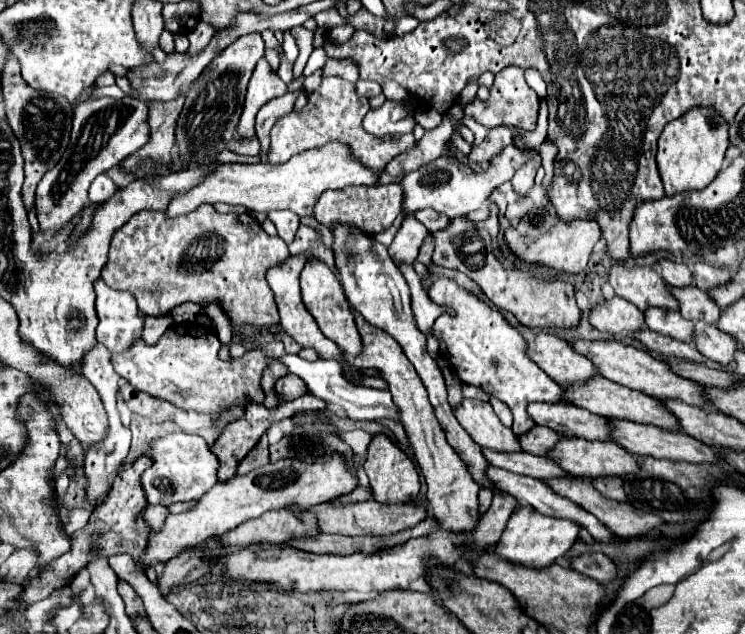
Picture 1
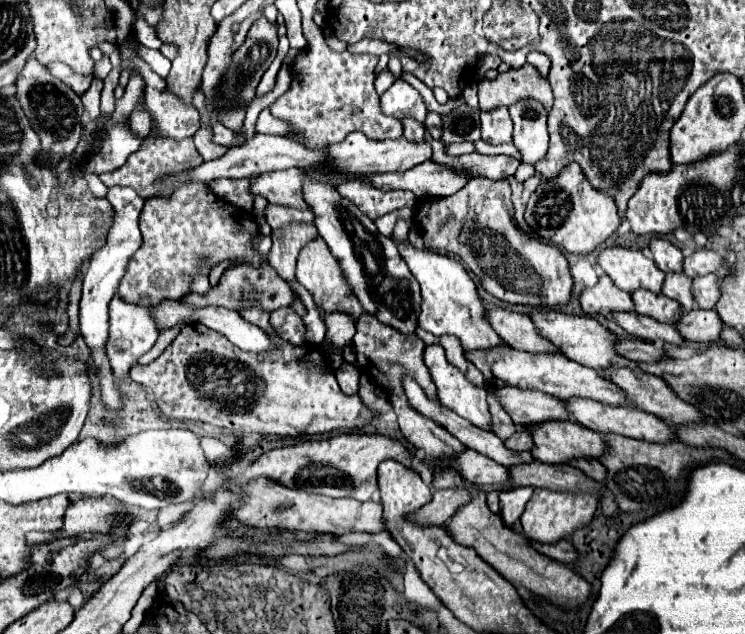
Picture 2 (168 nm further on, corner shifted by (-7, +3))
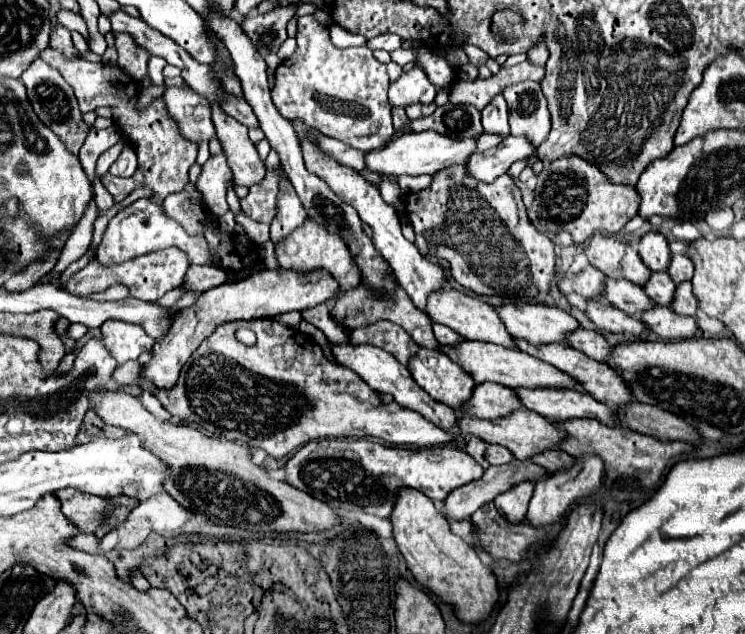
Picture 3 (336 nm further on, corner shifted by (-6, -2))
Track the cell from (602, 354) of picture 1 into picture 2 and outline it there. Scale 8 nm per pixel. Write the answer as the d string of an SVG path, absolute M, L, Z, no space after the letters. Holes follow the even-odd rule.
M538 310L538 312L532 312L530 318L534 320L534 324L542 336L546 336L552 344L556 344L566 358L570 358L582 366L594 368L596 372L600 368L636 368L636 370L640 370L634 360L624 360L624 356L616 356L616 352L612 352L612 340L616 340L616 336L606 326L602 326L598 320L594 320L590 316L570 316L570 314L552 312L552 310Z

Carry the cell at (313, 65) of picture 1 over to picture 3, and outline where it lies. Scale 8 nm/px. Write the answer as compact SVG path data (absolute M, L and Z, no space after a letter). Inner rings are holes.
M335 23L329 25L329 31L331 31L331 41L337 47L355 47L355 45L365 45L367 43L367 37L359 37L355 33L351 35L351 33L347 33L347 29L343 29L341 25L335 25Z

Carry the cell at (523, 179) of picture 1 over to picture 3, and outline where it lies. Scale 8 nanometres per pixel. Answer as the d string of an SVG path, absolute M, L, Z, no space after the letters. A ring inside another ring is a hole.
M521 81L503 89L509 105L511 135L525 135L533 145L541 145L551 129L547 99L541 85L535 81Z

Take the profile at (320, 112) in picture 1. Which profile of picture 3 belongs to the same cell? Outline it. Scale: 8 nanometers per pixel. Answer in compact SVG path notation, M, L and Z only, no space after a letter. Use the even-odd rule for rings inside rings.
M299 17L297 27L297 49L291 55L291 59L285 59L275 69L275 85L271 89L271 99L277 107L277 111L285 119L303 119L307 125L317 129L319 133L333 137L337 141L343 141L355 149L371 151L379 149L385 143L391 141L395 129L391 123L391 105L387 101L387 89L389 89L389 75L383 63L379 63L369 47L347 47L337 49L331 43L327 25L319 23L315 17Z

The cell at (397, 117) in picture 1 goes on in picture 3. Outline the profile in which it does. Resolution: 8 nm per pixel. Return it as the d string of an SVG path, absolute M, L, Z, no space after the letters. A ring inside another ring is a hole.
M421 65L407 73L403 73L397 81L389 87L389 103L393 107L407 107L413 103L431 103L437 95L437 87L427 79Z

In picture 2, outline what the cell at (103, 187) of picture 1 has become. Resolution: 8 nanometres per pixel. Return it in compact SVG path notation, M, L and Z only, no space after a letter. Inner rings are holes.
M108 188L106 198L110 200L112 208L114 208L114 224L112 230L108 232L108 240L106 244L92 256L88 270L84 274L84 282L82 282L82 300L80 300L80 334L90 350L90 368L94 370L98 382L100 382L100 396L102 396L102 404L104 408L112 414L112 420L108 422L108 426L118 428L122 426L120 420L120 412L124 408L122 400L120 400L120 392L114 384L114 372L112 366L108 366L108 354L104 352L104 342L108 340L108 302L110 298L116 294L118 284L126 272L126 264L132 258L132 254L140 248L142 244L142 234L138 228L138 214L142 212L144 200L132 192L132 188Z

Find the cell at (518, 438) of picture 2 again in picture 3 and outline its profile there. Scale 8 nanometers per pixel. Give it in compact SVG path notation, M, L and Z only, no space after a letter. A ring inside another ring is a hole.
M489 445L487 451L485 451L485 459L489 461L489 465L503 465L503 463L509 463L513 459L513 455L507 447Z

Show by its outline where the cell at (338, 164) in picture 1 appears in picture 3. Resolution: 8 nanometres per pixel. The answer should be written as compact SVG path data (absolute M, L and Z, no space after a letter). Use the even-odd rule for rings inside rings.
M421 131L421 133L405 133L401 137L395 137L385 147L369 151L365 161L371 171L387 173L387 175L433 175L449 165L455 163L467 163L467 157L471 157L477 151L477 137L471 137L471 141L455 141L451 137L443 137L435 131Z

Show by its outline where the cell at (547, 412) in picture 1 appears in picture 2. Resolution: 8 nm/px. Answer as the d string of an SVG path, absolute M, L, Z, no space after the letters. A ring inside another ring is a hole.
M512 386L494 388L494 392L516 426L536 426L548 420L568 420L564 404L544 392L518 390Z

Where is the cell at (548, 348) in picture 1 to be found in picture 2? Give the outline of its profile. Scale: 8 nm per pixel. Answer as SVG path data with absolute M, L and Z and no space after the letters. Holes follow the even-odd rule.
M490 308L488 320L492 328L502 336L502 340L516 350L524 350L530 354L540 354L540 352L560 354L560 350L550 340L544 340L544 336L536 332L536 326L524 314L508 312L504 308L494 308L494 310Z

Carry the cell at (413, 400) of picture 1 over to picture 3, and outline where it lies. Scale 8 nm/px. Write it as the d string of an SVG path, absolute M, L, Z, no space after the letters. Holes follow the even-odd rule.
M377 321L369 327L353 329L349 335L349 341L353 345L369 343L369 345L381 347L381 349L389 351L395 359L399 359L399 363L403 363L405 367L407 367L409 357L415 355L419 349L419 345L415 345L415 341L411 341L411 335L403 327L399 327L391 321Z

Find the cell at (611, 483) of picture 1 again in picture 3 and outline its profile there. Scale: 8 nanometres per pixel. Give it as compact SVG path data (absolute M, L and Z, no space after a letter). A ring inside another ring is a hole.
M547 449L547 451L543 451L543 453L537 453L537 455L533 455L531 457L531 461L535 463L535 465L539 465L539 467L543 467L545 471L557 471L557 469L561 469L561 467L571 467L573 465L573 457L571 455L567 455L565 451L561 451L561 449Z

